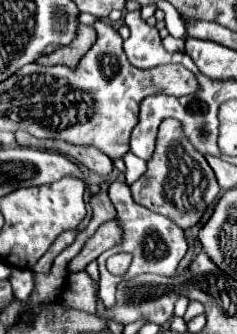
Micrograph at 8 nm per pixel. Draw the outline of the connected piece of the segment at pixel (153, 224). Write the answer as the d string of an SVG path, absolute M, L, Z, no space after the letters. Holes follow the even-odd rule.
M118 180L109 184L109 190L107 190L108 196L112 201L117 214L117 222L123 230L123 236L121 236L121 242L119 245L109 249L101 256L99 256L99 272L101 272L101 288L99 288L99 296L103 300L105 306L111 306L115 302L115 288L117 284L125 278L133 278L137 274L143 274L143 272L151 272L151 274L161 274L161 276L173 276L177 272L177 266L179 262L183 260L183 256L187 254L187 238L185 238L185 232L175 226L169 218L161 216L161 214L155 214L139 204L135 204L135 200L131 198L131 192L129 192L129 186L125 182ZM126 252L133 254L133 264L129 266L129 270L123 274L123 276L111 276L111 272L107 270L105 262L110 256Z

